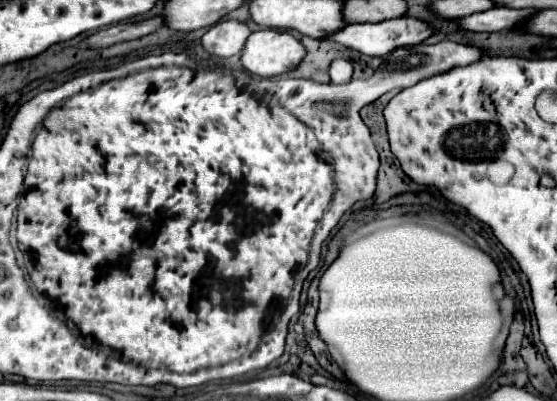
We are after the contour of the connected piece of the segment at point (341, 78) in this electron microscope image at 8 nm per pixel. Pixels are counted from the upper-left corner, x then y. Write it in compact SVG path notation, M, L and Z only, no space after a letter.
M335 59L329 67L330 80L334 84L348 83L353 75L353 65L345 59Z

